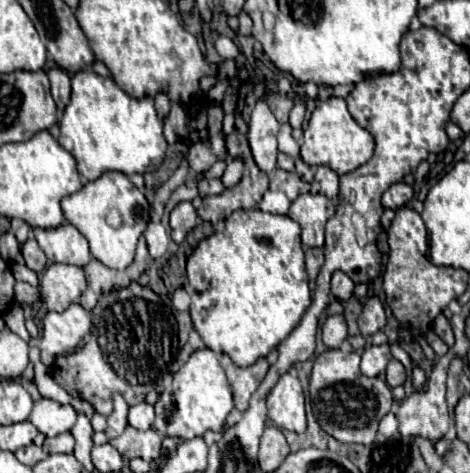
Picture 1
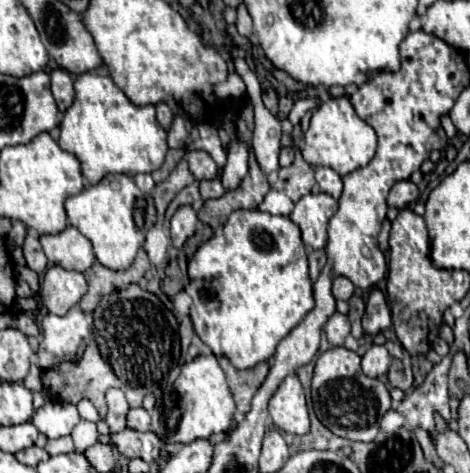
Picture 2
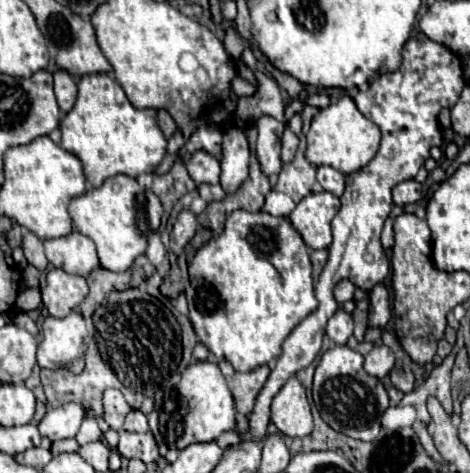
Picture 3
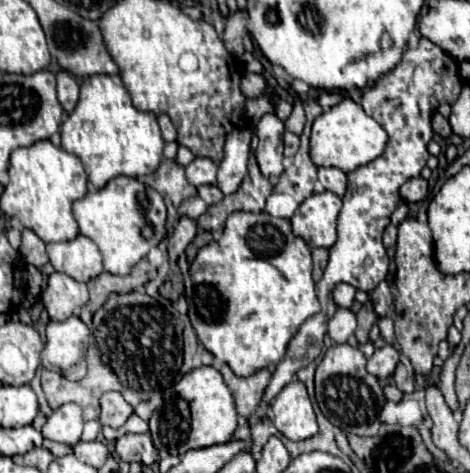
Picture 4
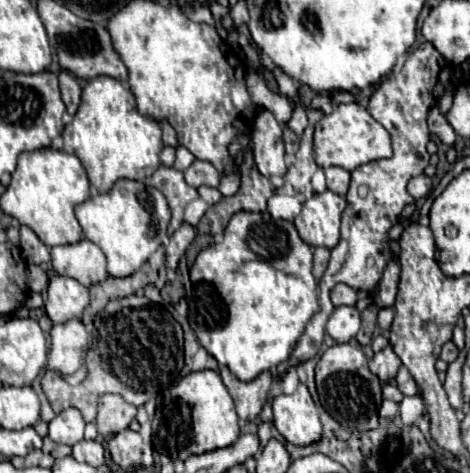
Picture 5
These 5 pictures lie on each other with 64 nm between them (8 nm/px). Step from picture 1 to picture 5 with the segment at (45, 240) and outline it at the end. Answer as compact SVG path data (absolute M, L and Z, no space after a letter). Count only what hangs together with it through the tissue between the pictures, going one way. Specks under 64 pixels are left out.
M82 238L76 244L52 246L52 266L58 274L78 280L84 286L96 284L108 276L104 252L90 240Z

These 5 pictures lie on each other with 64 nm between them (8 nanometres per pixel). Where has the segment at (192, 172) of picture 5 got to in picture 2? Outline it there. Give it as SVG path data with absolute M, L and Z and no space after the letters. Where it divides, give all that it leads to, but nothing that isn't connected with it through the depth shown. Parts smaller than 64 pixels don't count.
M190 150L186 152L186 160L190 164L190 172L194 174L196 180L214 180L218 174L216 170L216 162L212 160L212 156L204 150Z

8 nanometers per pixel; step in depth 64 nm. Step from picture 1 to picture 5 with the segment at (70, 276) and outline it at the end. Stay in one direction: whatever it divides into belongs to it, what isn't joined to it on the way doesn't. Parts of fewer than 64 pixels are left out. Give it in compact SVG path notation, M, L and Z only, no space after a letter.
M52 276L46 292L46 314L54 324L80 318L88 306L88 288L68 276Z

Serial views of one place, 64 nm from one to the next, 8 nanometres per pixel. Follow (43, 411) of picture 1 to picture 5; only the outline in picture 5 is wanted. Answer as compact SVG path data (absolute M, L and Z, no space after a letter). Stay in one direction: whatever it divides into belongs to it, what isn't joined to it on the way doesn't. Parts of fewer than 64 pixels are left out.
M66 408L60 414L56 414L48 424L48 436L54 442L74 446L76 442L84 440L84 426L82 414L78 408Z

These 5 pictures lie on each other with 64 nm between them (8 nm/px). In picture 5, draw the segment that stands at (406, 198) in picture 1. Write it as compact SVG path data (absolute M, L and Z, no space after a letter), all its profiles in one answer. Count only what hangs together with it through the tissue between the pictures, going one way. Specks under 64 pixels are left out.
M420 174L420 176L414 176L408 182L406 190L408 190L410 196L414 196L418 200L418 198L422 198L422 196L426 196L430 192L430 186L432 186L432 180L426 174Z

